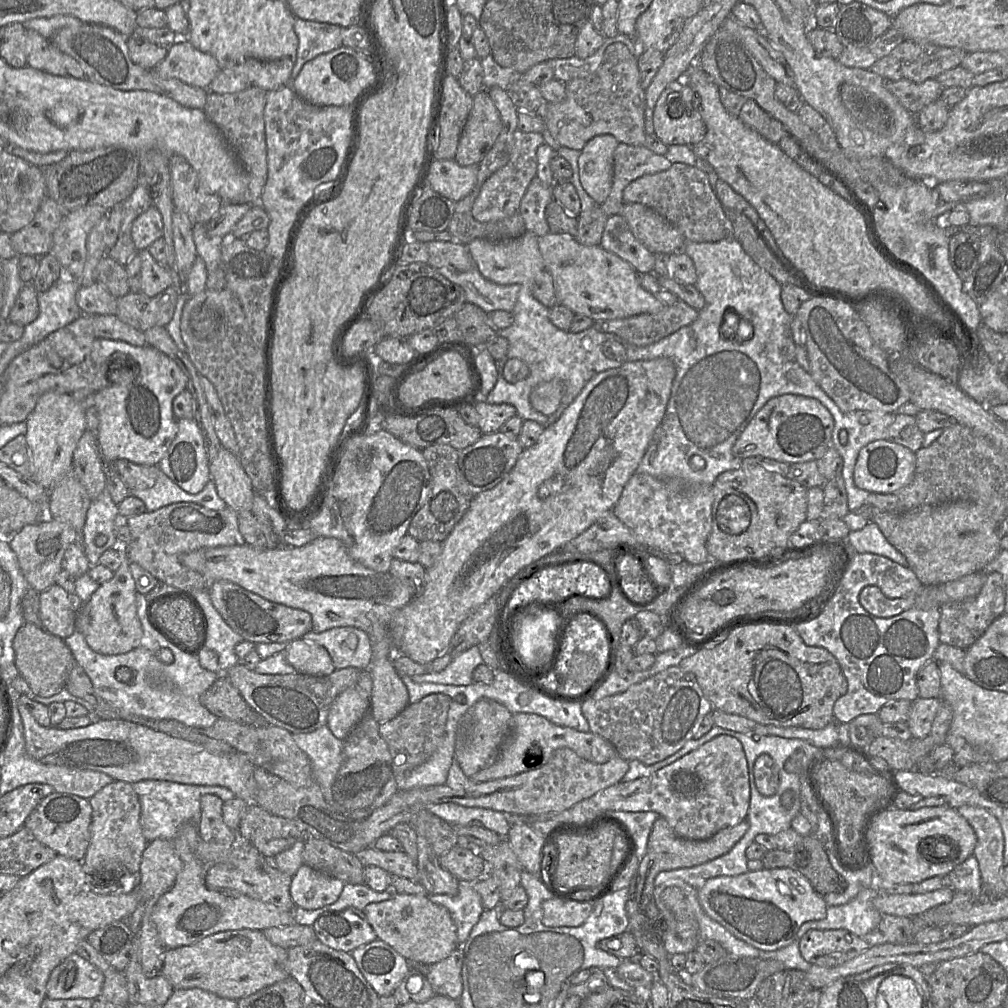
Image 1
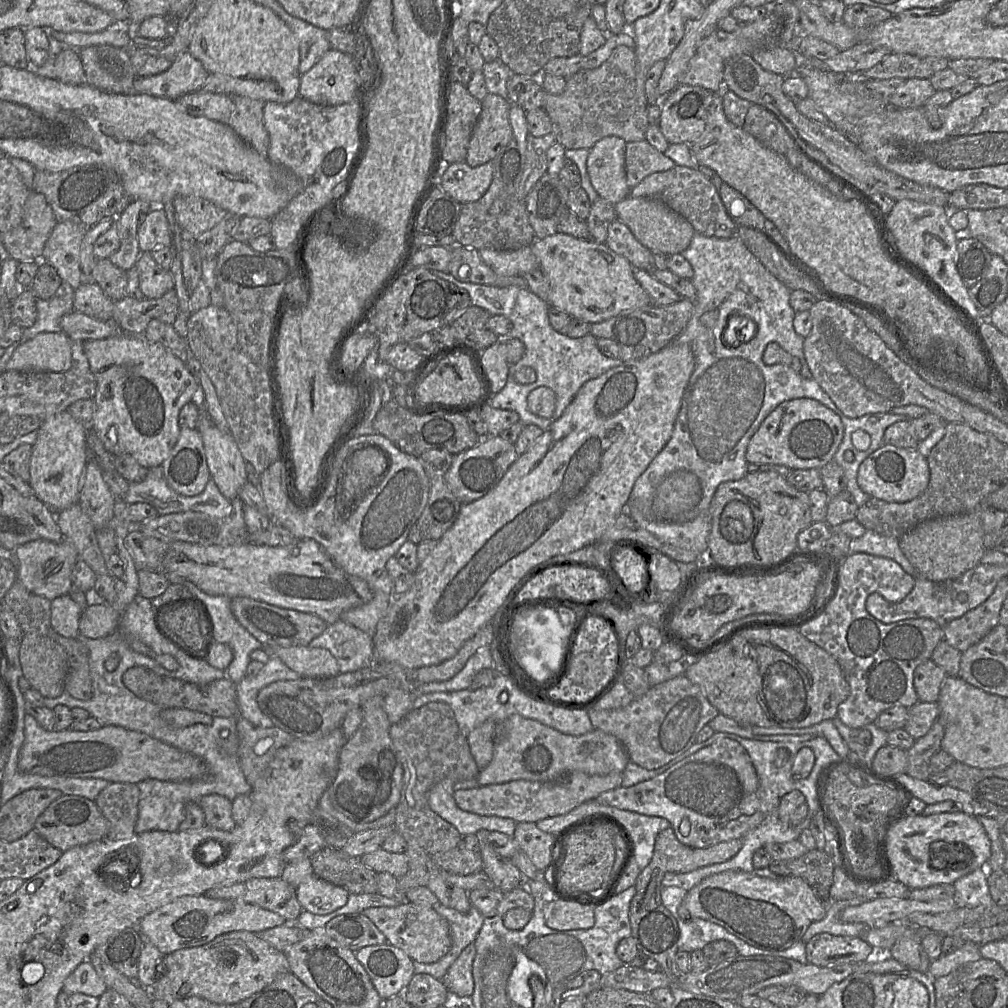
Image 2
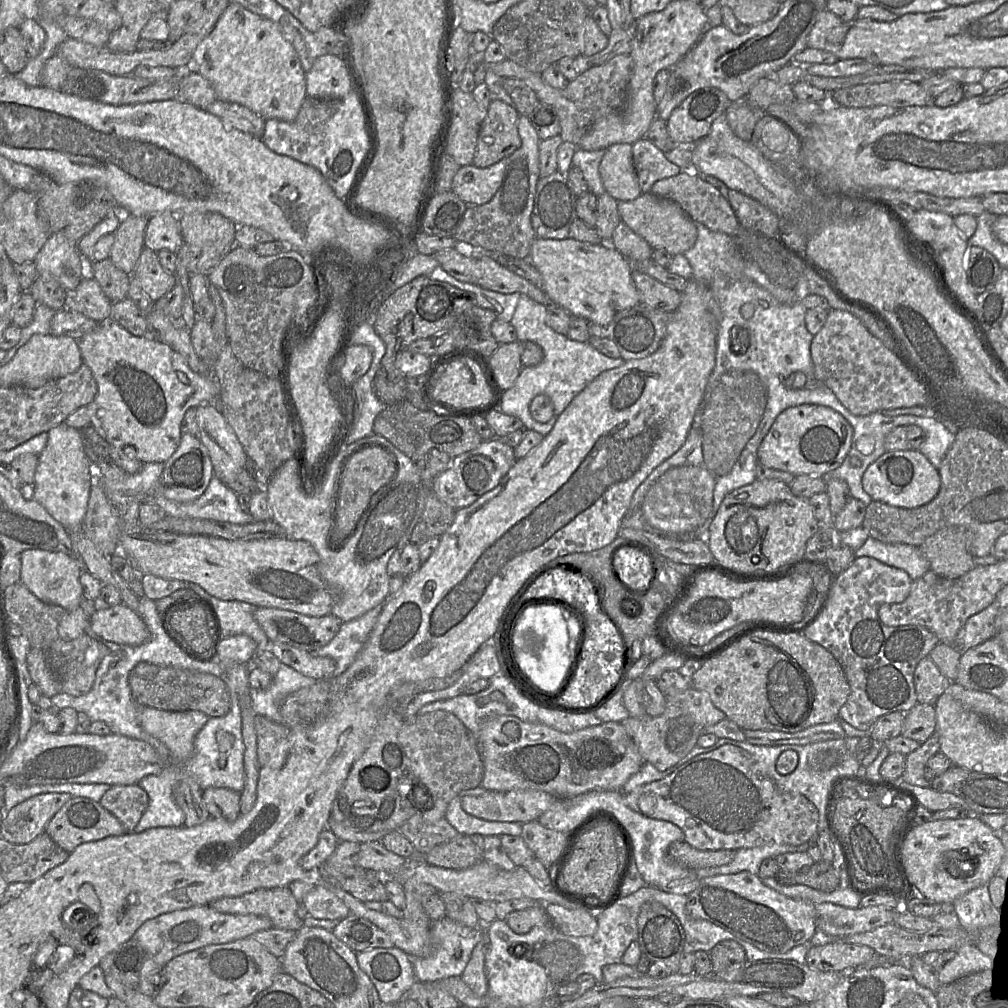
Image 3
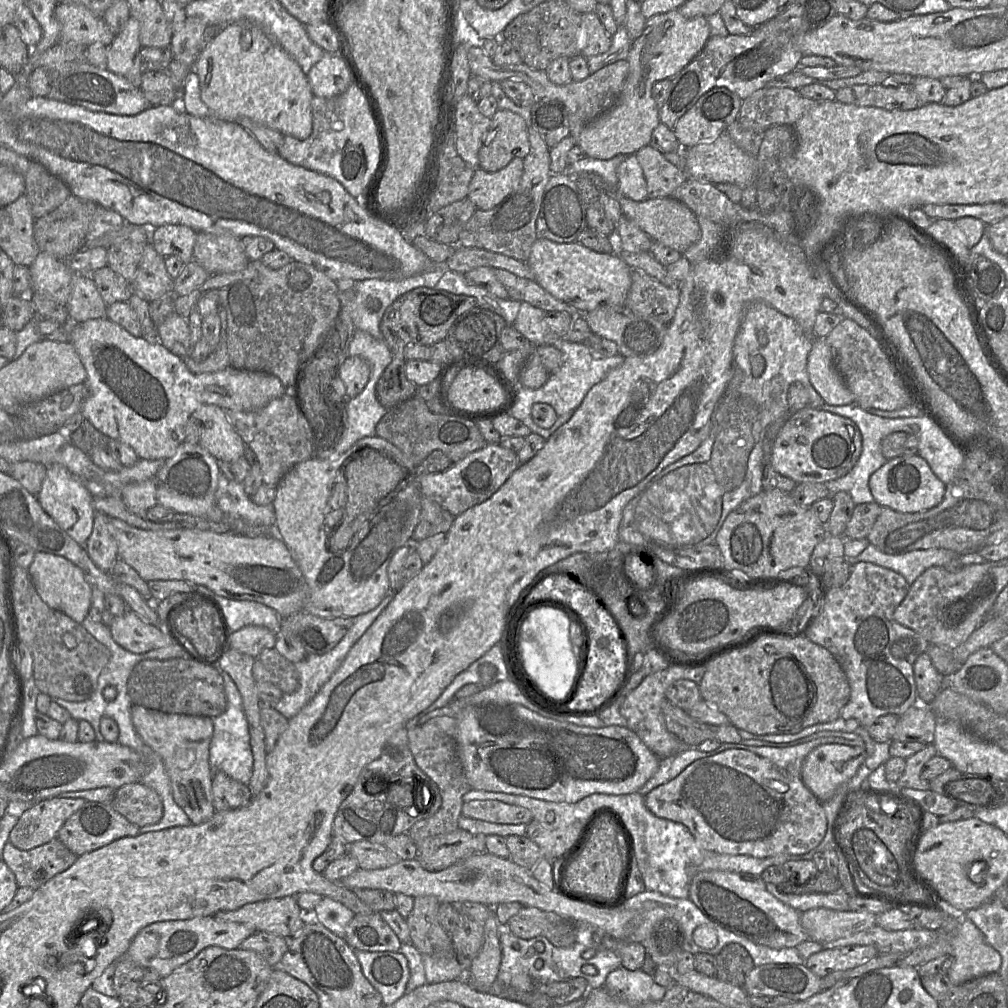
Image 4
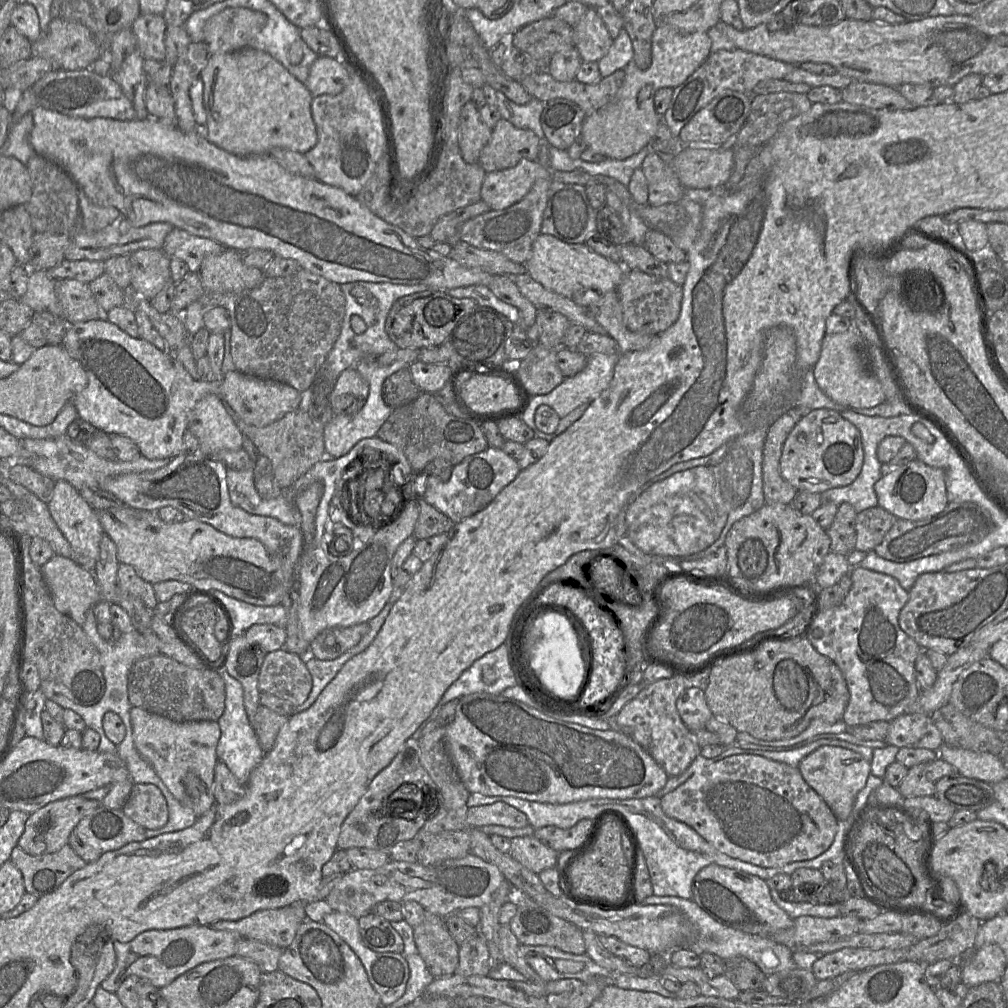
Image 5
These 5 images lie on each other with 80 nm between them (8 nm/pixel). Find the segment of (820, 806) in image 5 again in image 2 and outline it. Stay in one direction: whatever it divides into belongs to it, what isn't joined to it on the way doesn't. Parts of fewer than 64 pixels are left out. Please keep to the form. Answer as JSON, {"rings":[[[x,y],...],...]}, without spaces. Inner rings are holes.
{"rings":[[[722,738],[701,748],[665,772],[631,787],[617,787],[600,794],[595,800],[602,805],[667,819],[677,839],[693,848],[706,848],[732,839],[744,839],[764,820],[758,797],[759,780],[752,761],[737,741]],[[798,790],[785,794],[778,810],[784,828],[796,833],[798,837],[794,840],[799,840],[801,832],[809,828],[809,808],[804,795]]]}

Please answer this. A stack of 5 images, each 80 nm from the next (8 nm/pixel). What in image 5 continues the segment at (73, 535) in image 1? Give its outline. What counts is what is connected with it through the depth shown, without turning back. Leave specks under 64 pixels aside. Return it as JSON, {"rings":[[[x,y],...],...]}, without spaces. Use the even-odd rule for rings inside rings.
{"rings":[[[59,555],[53,556],[40,570],[55,608],[82,627],[88,611],[100,600],[94,575]]]}

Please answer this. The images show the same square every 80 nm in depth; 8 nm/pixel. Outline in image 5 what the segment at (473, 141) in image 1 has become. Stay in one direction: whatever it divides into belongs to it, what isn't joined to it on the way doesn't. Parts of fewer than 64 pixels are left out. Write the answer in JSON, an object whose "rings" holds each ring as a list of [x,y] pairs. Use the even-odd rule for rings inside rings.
{"rings":[[[500,118],[481,151],[479,164],[486,173],[516,166],[520,160],[536,161],[540,139],[533,131],[514,126]]]}

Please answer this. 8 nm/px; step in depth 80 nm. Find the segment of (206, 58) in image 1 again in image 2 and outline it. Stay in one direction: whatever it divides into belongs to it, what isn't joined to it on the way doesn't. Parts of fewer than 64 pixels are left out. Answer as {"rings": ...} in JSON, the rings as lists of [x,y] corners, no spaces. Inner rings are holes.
{"rings":[[[186,51],[172,62],[168,70],[149,77],[137,77],[133,91],[176,101],[185,94],[199,91],[209,75],[203,64]]]}

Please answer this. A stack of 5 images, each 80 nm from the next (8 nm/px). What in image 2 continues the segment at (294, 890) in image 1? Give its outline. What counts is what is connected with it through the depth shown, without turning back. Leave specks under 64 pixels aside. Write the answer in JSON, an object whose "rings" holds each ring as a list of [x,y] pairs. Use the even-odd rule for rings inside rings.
{"rings":[[[313,875],[295,889],[296,897],[303,910],[316,915],[328,915],[348,900],[349,893],[342,887],[326,882]]]}

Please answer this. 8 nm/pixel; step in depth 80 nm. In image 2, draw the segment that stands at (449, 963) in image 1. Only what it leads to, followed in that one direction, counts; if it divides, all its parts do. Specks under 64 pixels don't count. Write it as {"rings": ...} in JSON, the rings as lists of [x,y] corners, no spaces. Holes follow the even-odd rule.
{"rings":[[[474,944],[467,946],[450,966],[442,982],[453,999],[467,1002],[474,989],[472,964],[476,954]]]}

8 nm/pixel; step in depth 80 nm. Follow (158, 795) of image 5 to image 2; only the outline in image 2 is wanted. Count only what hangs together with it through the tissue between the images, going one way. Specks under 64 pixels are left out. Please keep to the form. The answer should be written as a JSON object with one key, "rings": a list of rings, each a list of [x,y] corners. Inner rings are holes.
{"rings":[[[109,783],[94,801],[109,823],[104,839],[127,840],[135,837],[140,791],[137,784]]]}

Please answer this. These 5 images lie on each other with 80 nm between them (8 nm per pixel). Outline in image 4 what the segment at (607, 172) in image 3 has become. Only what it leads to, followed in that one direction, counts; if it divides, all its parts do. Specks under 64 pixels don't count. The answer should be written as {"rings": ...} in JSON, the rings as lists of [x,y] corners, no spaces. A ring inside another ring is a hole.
{"rings":[[[634,154],[626,157],[617,168],[617,190],[633,201],[644,201],[647,185],[643,170]]]}

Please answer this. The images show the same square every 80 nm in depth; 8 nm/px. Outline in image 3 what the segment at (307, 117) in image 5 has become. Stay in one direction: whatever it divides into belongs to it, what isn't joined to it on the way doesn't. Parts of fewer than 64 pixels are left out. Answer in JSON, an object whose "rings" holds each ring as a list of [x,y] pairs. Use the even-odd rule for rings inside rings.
{"rings":[[[229,3],[222,16],[218,20],[217,24],[215,25],[213,31],[199,43],[193,54],[193,66],[194,68],[192,70],[197,71],[210,82],[215,90],[217,99],[245,106],[265,120],[269,118],[279,119],[283,121],[295,120],[304,100],[308,97],[306,89],[306,73],[302,69],[299,56],[293,45],[285,38],[279,27],[274,22],[249,11],[238,3]]]}

